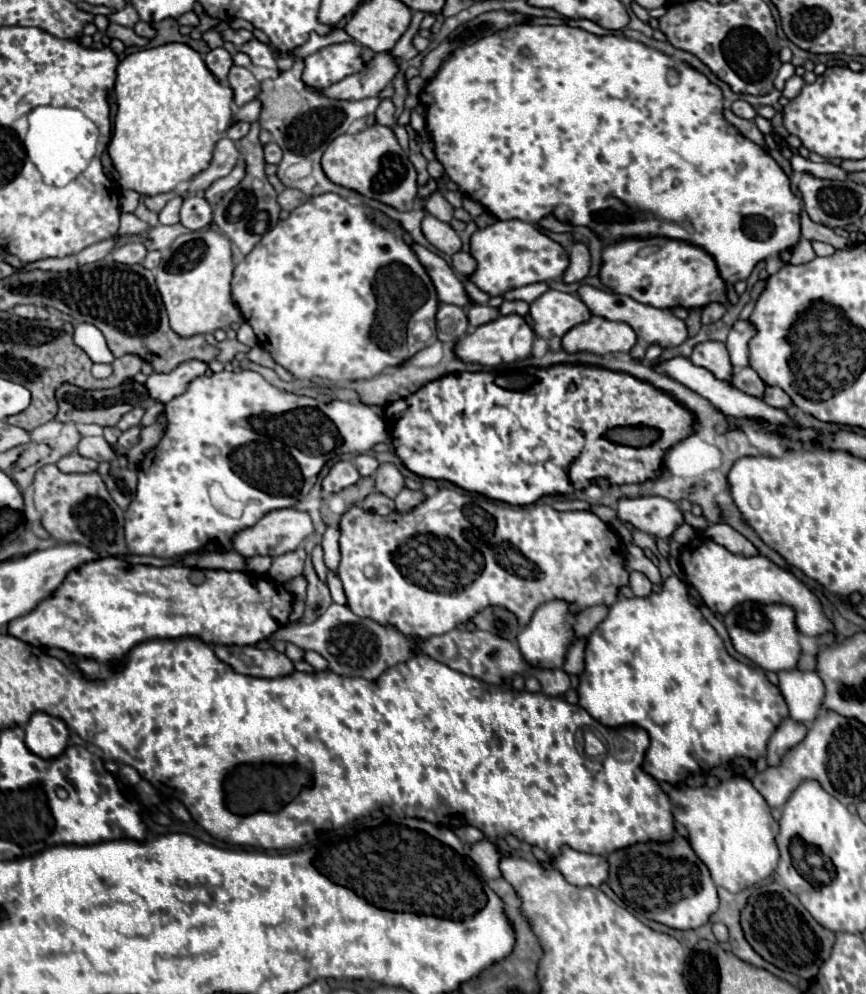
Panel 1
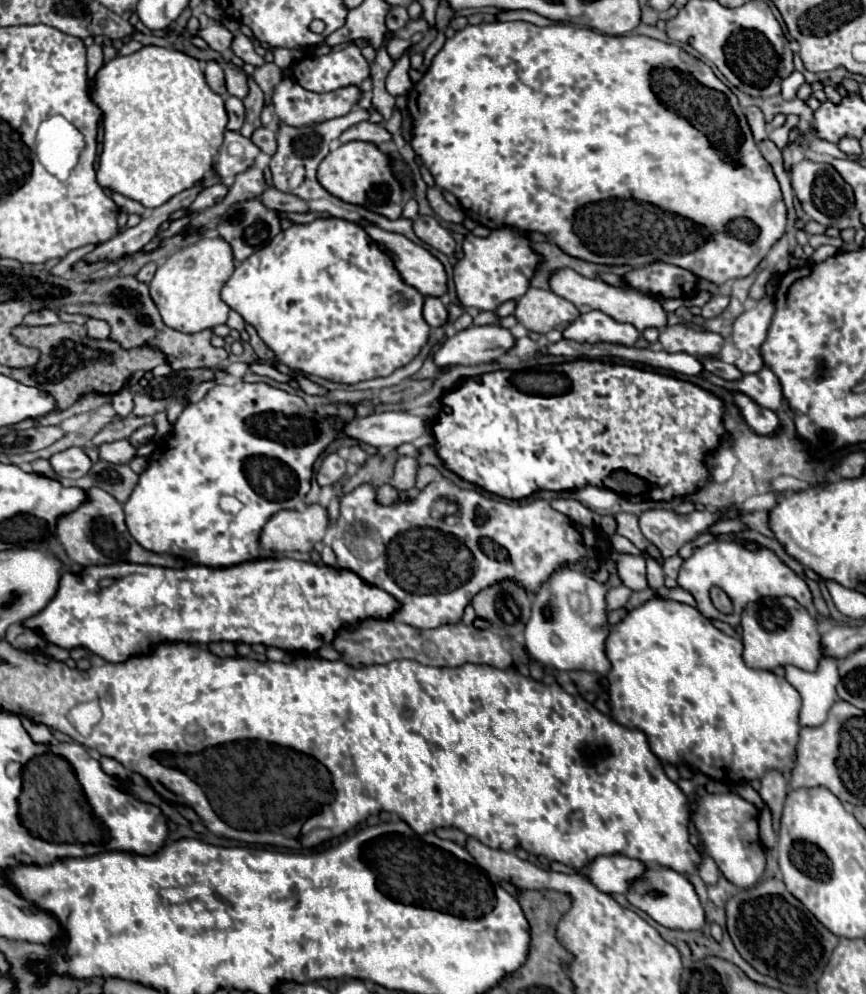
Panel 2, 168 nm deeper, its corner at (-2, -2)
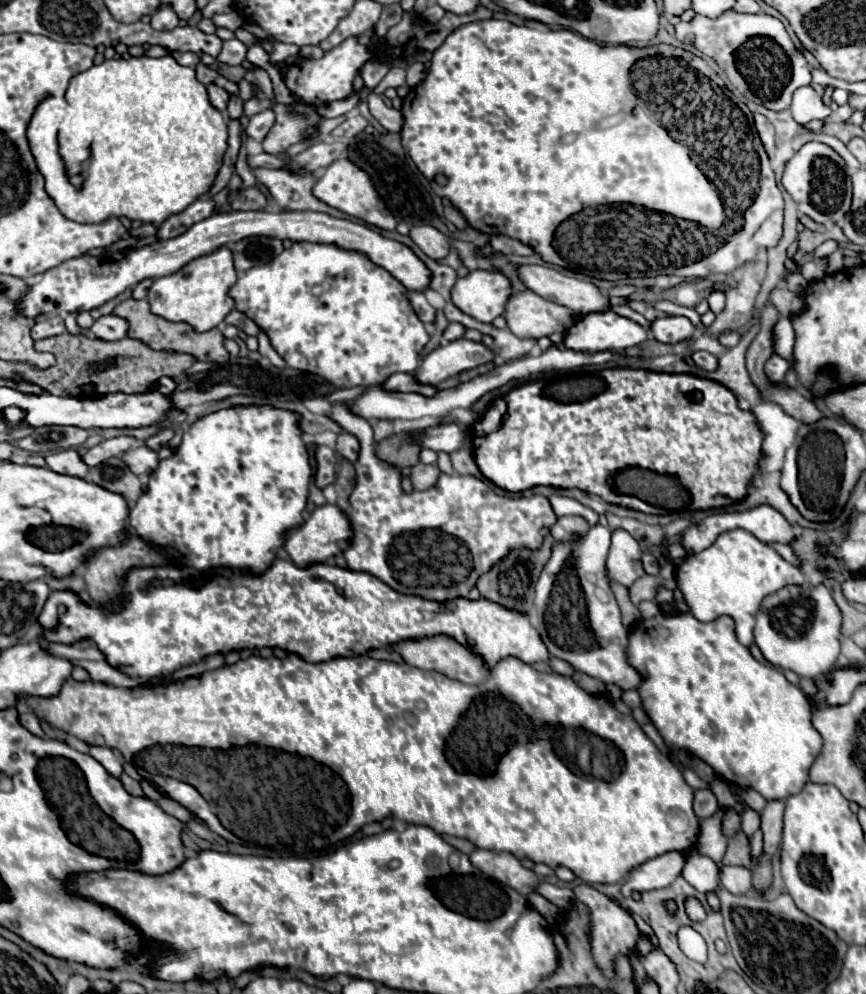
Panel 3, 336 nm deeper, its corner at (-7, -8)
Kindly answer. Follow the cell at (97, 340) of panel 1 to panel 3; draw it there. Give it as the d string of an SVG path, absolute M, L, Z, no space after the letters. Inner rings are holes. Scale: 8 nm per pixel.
M108 314L108 316L102 316L98 318L90 332L100 338L100 340L106 340L106 342L116 342L116 340L122 340L126 338L128 334L128 322L116 314Z

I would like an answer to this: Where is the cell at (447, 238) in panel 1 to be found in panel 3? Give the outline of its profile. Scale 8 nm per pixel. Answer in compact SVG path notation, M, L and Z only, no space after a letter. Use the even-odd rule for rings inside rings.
M414 226L410 230L410 238L426 256L434 260L442 260L450 252L446 236L438 232L434 226Z

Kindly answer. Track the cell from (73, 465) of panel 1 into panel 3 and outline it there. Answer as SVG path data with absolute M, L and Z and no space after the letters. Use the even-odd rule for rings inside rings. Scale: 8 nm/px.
M72 448L46 456L46 464L50 470L58 474L68 474L68 476L78 476L78 478L84 478L84 474L88 472L88 466L82 462L78 452Z

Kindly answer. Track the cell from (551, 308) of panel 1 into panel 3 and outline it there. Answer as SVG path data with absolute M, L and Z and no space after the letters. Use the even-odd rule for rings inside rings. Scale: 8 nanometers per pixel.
M524 290L508 298L504 318L512 334L520 338L542 338L552 332L566 332L574 322L574 312Z

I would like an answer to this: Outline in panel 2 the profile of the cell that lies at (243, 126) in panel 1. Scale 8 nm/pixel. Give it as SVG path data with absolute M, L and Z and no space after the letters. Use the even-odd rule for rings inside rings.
M231 96L225 100L225 108L229 114L229 124L227 130L239 132L243 122L245 122L245 110L243 110L243 102L237 97Z

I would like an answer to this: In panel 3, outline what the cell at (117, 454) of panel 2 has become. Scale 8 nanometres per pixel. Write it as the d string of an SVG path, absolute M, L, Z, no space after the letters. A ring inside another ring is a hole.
M138 446L132 448L130 452L126 452L122 456L122 460L128 464L128 468L132 468L132 472L136 472L138 476L150 476L156 468L158 468L158 454L154 450L150 450L148 446Z

